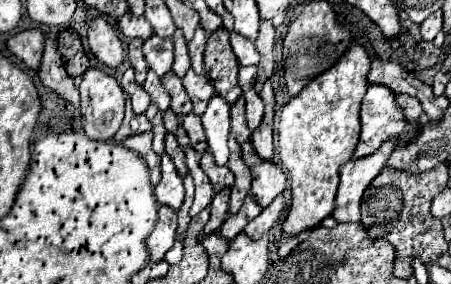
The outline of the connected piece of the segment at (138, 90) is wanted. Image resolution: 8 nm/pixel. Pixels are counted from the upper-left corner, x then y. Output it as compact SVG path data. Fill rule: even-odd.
M132 67L122 75L120 87L130 95L130 99L132 99L132 109L134 109L136 115L140 115L140 113L144 113L144 111L148 109L148 105L150 105L150 95L144 91L142 85L138 85L138 83L134 81L134 71L132 71Z

